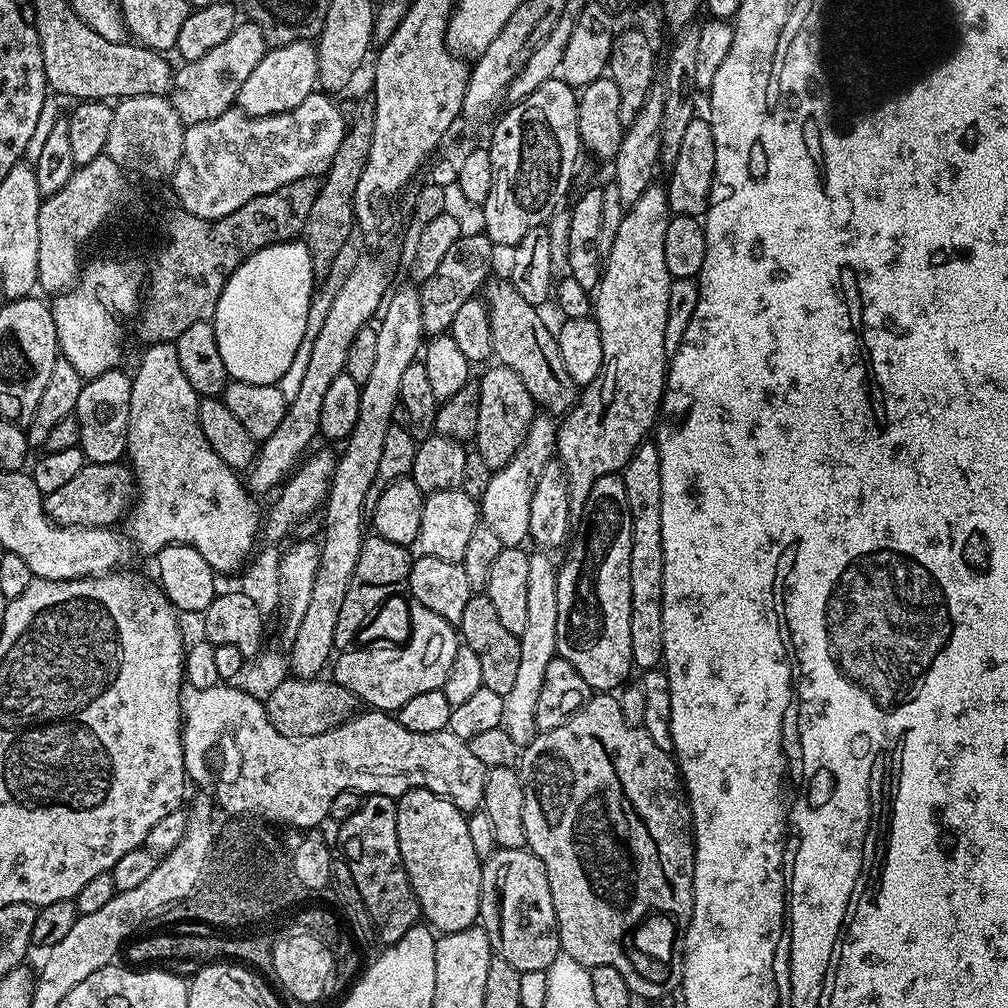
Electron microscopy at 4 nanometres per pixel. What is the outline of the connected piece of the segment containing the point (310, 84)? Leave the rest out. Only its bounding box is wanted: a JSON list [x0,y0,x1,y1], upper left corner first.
[236,40,318,117]

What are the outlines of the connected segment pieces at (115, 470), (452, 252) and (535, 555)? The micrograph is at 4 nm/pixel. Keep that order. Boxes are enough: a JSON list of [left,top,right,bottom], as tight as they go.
[[44,462,134,528],[419,235,494,337],[503,550,561,746]]

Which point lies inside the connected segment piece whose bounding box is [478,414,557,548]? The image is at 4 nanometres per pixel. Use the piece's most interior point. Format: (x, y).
(505, 507)

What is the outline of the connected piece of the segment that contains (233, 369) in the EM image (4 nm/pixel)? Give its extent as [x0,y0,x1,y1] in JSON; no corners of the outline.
[214,242,314,385]

